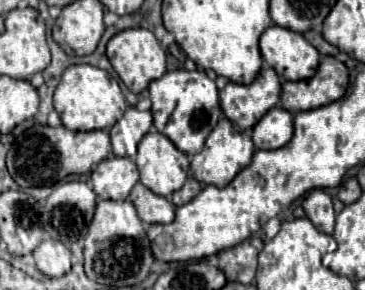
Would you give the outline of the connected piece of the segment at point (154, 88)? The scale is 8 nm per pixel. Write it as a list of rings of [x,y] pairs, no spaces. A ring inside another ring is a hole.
[[[173,70],[173,72],[167,72],[163,78],[153,80],[149,84],[149,98],[153,102],[151,106],[153,126],[159,132],[161,128],[165,128],[165,120],[169,120],[171,114],[175,114],[175,110],[179,108],[179,92],[185,88],[185,84],[199,80],[203,76],[208,75],[199,70]]]

